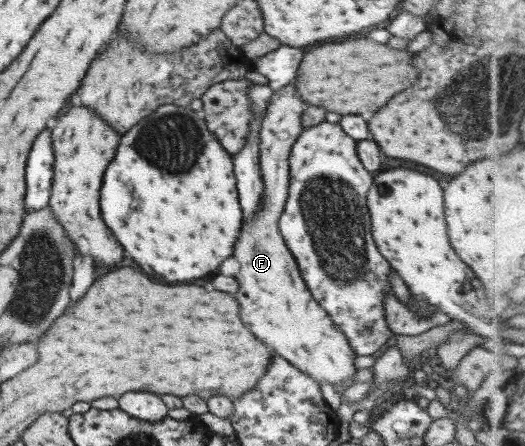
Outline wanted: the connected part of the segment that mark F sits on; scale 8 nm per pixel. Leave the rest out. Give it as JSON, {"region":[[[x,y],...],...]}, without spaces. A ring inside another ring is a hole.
{"region":[[[286,85],[283,89],[274,91],[269,107],[265,111],[265,118],[263,118],[260,129],[259,144],[260,170],[264,183],[263,197],[258,216],[254,220],[249,220],[249,223],[243,223],[241,235],[237,236],[237,243],[235,243],[233,257],[239,261],[239,273],[235,275],[235,279],[239,281],[239,291],[237,291],[235,297],[237,297],[239,305],[241,305],[239,315],[241,315],[243,325],[257,339],[271,345],[274,354],[283,357],[293,367],[297,367],[297,369],[311,376],[311,379],[317,381],[317,383],[329,384],[334,387],[346,382],[355,383],[353,376],[357,369],[354,361],[357,355],[353,352],[353,348],[349,346],[343,332],[333,324],[329,314],[311,295],[297,267],[297,262],[279,231],[279,218],[283,213],[290,186],[289,155],[292,145],[304,130],[301,117],[305,109],[307,109],[307,105],[299,99],[299,95],[295,93],[295,87]]]}

